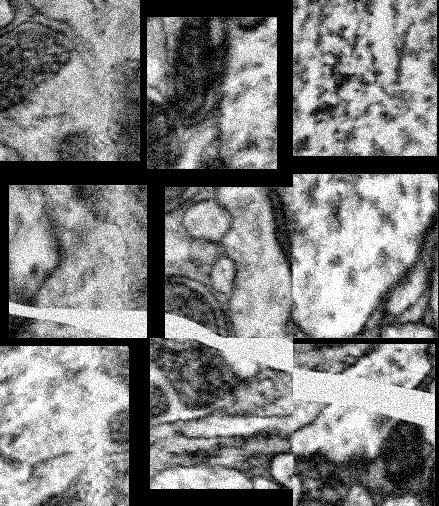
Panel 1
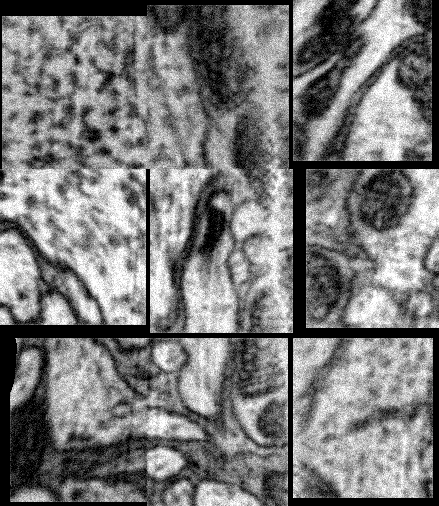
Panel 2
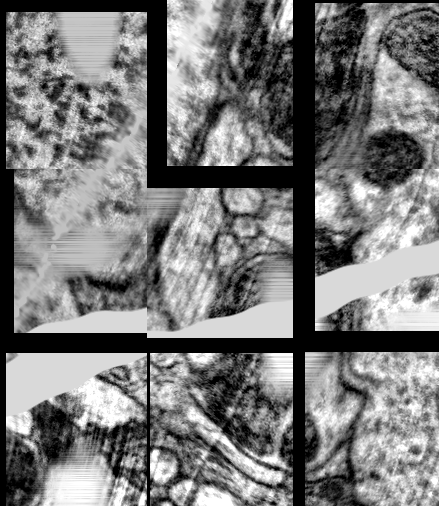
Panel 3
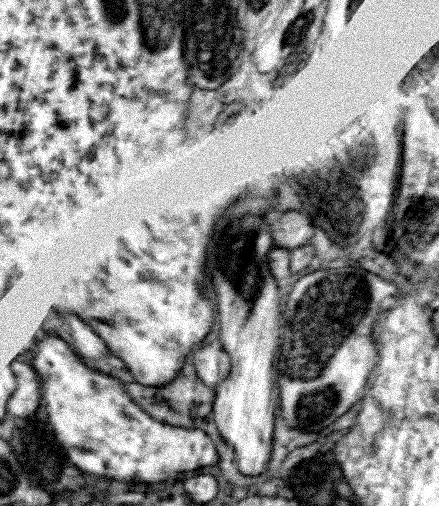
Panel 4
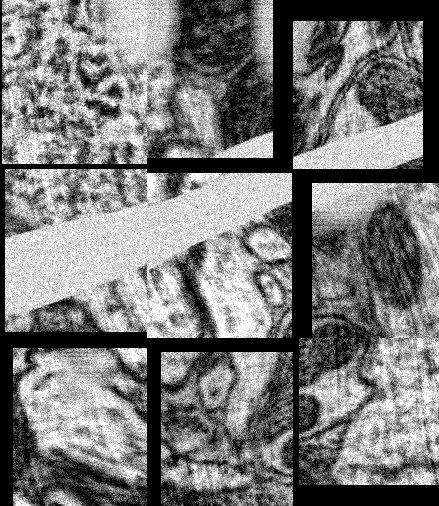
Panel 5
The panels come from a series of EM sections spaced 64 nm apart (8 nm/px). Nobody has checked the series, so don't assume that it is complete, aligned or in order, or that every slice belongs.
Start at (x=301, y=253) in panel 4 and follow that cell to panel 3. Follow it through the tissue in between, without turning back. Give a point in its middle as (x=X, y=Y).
(x=243, y=227)

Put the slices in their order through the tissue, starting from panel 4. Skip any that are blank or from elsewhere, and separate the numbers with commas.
4, 2, 5, 1, 3

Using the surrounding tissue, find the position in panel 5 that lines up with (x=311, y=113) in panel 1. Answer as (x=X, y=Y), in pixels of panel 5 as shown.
(x=118, y=112)

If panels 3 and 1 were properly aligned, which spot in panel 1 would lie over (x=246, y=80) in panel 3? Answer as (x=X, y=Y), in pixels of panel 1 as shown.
(x=192, y=129)

